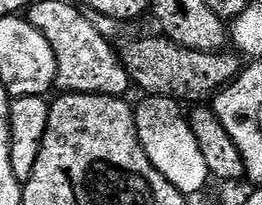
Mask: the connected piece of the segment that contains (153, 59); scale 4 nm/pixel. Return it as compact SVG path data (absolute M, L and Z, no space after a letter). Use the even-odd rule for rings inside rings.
M163 35L155 36L136 37L118 49L120 61L124 64L124 70L128 72L129 82L135 88L137 85L142 91L141 94L169 97L181 103L208 103L242 72L241 58L235 52L225 51L218 54L190 51Z

